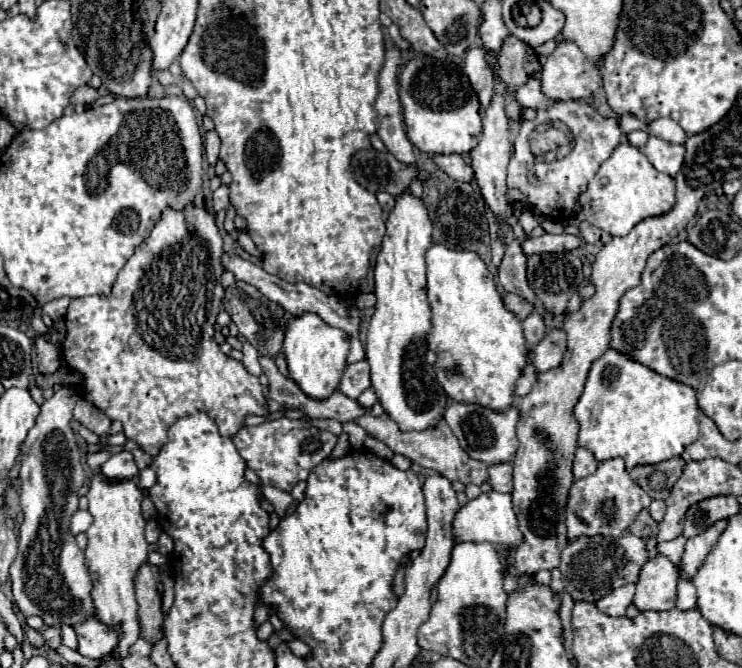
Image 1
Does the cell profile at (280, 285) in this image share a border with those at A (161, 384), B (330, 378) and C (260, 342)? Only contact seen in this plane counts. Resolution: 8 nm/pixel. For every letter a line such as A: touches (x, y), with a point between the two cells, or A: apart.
A: touches (222, 261)
B: touches (325, 322)
C: touches (262, 293)

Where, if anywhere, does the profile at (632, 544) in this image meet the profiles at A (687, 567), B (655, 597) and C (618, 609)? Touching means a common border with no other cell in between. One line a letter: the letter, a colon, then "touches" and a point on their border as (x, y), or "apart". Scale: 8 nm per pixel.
A: apart
B: touches (641, 569)
C: touches (613, 591)

